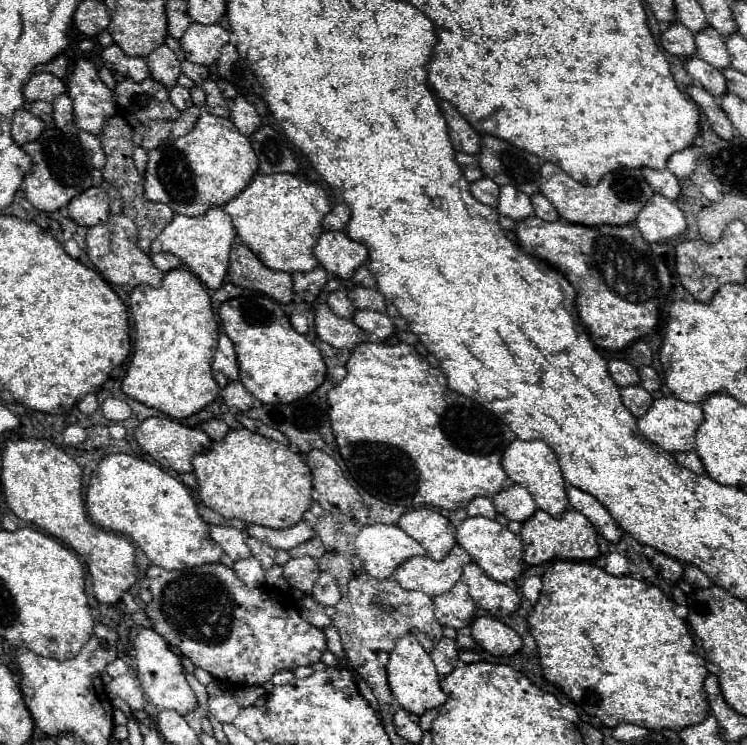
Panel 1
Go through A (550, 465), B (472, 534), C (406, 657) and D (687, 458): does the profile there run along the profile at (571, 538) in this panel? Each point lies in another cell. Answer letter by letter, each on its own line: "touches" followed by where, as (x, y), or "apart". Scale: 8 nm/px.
A: touches (551, 514)
B: touches (524, 549)
C: apart
D: apart

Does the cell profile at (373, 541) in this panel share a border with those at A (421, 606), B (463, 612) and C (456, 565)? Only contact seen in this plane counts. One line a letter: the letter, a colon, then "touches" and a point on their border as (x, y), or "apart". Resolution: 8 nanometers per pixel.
A: touches (376, 578)
B: apart
C: touches (406, 560)

